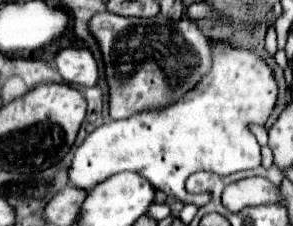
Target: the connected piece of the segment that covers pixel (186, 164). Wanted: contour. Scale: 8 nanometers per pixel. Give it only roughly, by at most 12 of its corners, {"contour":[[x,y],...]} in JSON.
{"contour":[[213,50],[193,92],[95,128],[69,182],[119,172],[203,206],[199,172],[261,164],[249,124],[277,102],[251,50]]}

